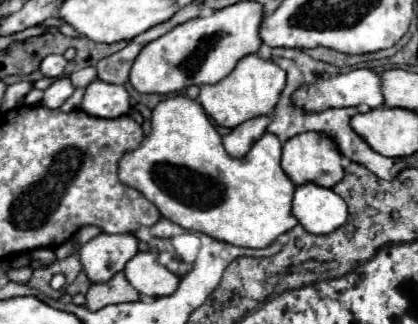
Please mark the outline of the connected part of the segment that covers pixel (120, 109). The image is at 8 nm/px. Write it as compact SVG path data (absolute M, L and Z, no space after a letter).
M96 80L86 88L80 108L98 118L118 118L128 114L130 98L124 86Z

